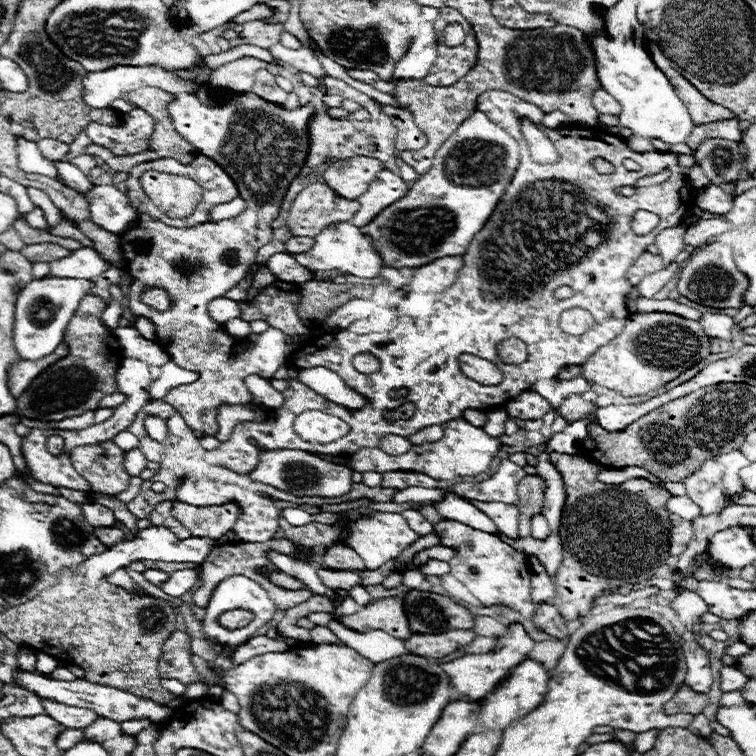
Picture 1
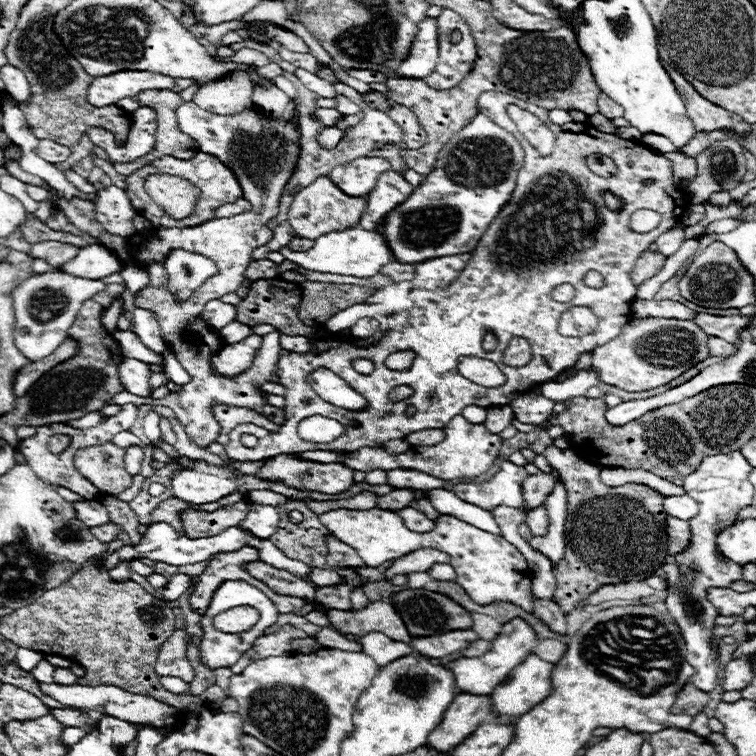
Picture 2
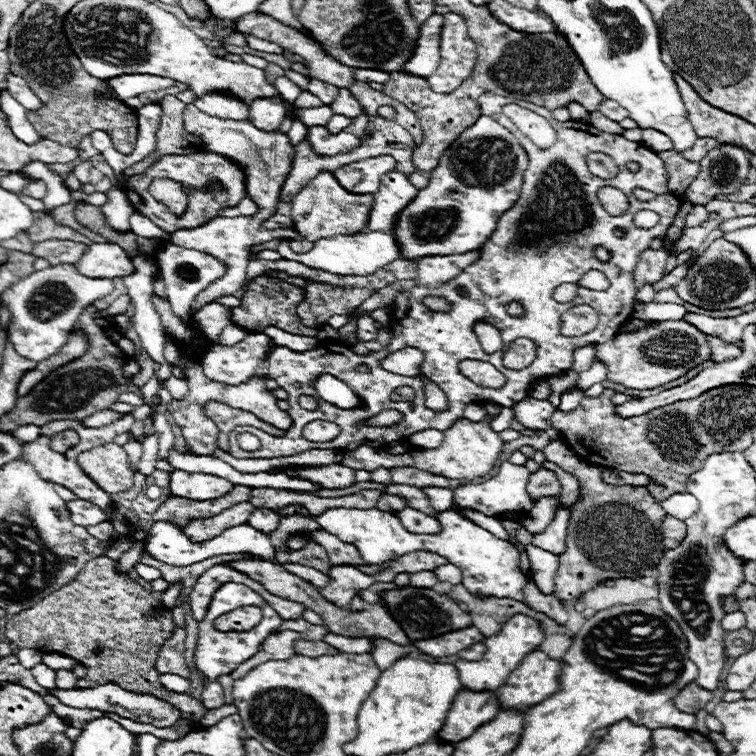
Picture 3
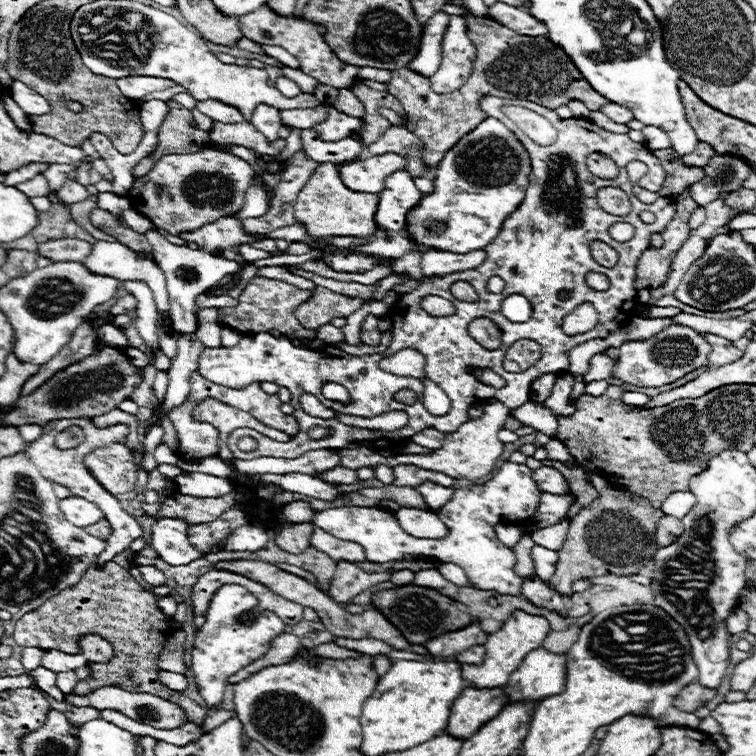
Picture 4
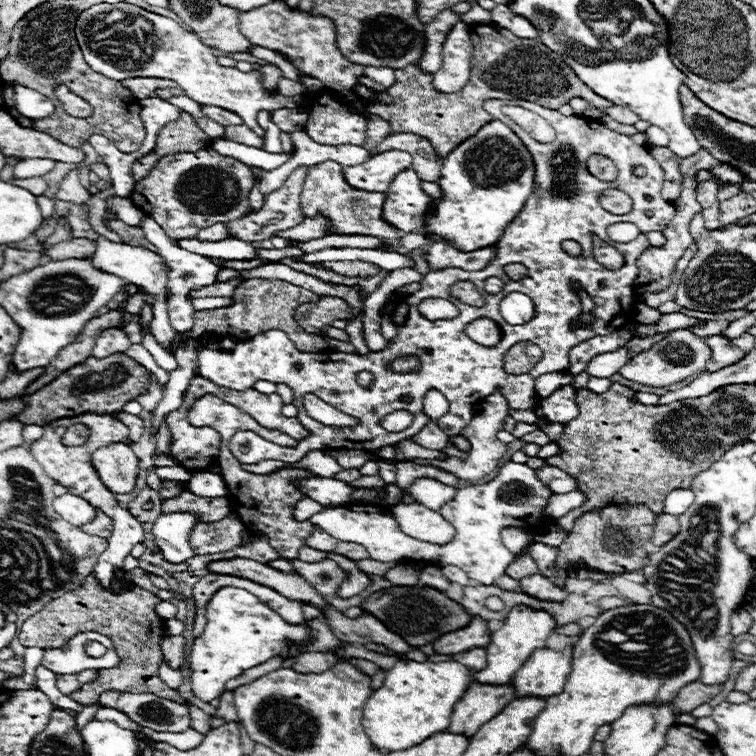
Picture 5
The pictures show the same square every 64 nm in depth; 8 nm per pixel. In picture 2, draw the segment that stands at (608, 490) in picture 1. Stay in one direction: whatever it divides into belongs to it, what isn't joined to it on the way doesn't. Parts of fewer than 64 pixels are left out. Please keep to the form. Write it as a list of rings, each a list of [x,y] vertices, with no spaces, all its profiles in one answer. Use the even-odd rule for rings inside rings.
[[[554,444],[544,450],[544,456],[562,474],[568,490],[566,554],[554,570],[554,600],[566,614],[580,606],[598,586],[636,580],[642,572],[650,570],[652,574],[662,566],[668,556],[664,526],[668,514],[662,506],[662,494],[644,484],[606,486],[600,482],[600,466],[592,466],[572,450],[562,450]]]

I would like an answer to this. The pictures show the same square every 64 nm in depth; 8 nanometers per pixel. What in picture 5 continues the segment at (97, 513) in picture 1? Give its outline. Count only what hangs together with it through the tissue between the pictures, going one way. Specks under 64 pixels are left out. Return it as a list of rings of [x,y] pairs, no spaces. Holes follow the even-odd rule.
[[[64,494],[64,496],[54,498],[54,510],[58,512],[58,516],[62,516],[62,520],[66,520],[74,526],[88,524],[96,516],[94,508],[86,500],[82,500],[80,496],[74,496],[74,494]]]

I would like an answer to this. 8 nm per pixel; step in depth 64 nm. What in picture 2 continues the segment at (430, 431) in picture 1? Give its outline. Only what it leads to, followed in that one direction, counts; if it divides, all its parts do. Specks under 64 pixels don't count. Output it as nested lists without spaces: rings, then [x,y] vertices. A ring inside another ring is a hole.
[[[426,429],[414,432],[407,437],[411,446],[432,446],[441,442],[444,438],[444,431],[440,429]]]

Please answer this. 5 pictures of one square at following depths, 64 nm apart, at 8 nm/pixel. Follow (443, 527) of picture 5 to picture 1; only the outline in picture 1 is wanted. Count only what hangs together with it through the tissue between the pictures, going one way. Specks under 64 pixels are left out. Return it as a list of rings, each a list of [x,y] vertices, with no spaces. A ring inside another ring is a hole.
[[[408,510],[408,512],[402,512],[402,516],[406,518],[408,526],[412,528],[414,532],[418,534],[430,534],[434,530],[434,526],[418,512],[418,510]]]

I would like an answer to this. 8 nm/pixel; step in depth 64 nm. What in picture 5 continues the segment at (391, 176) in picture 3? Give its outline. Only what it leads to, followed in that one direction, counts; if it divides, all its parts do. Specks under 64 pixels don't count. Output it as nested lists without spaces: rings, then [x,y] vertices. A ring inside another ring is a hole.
[[[404,170],[386,192],[384,220],[402,232],[422,230],[428,206],[434,208],[434,200],[420,188],[420,182],[414,170]]]

